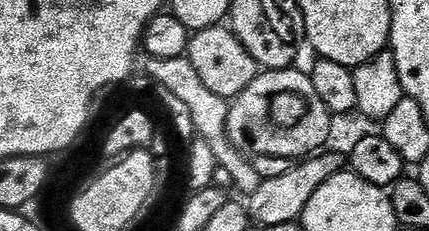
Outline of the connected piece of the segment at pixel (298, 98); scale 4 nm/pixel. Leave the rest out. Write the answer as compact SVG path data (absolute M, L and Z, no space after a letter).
M292 66L276 72L260 71L245 91L230 101L227 136L233 147L252 157L288 158L307 158L324 147L332 113L328 112L325 102L317 98L310 75L297 69Z

